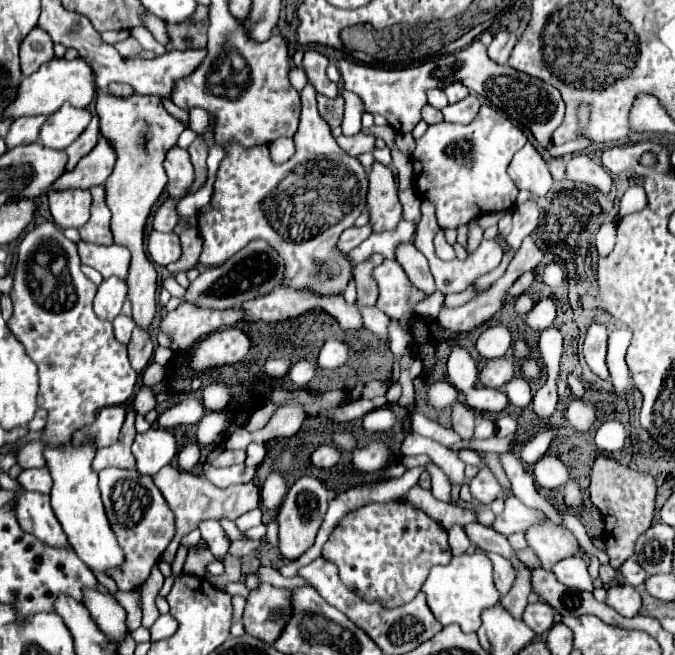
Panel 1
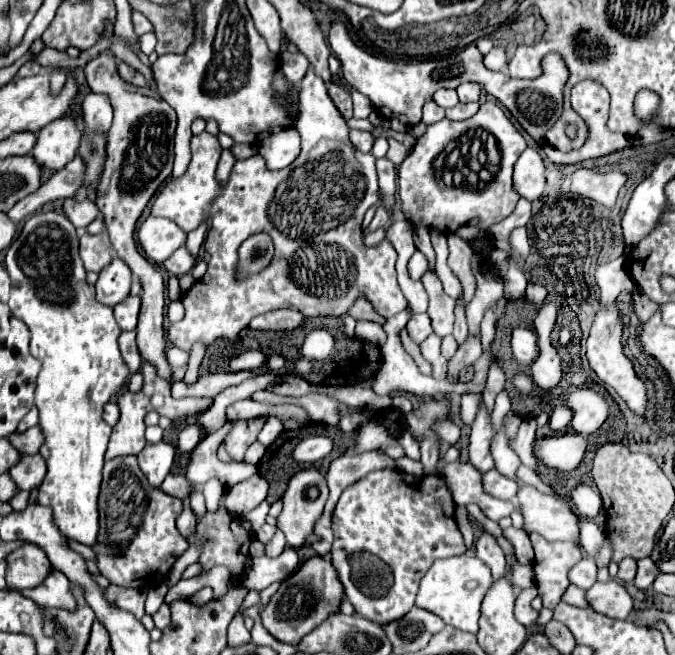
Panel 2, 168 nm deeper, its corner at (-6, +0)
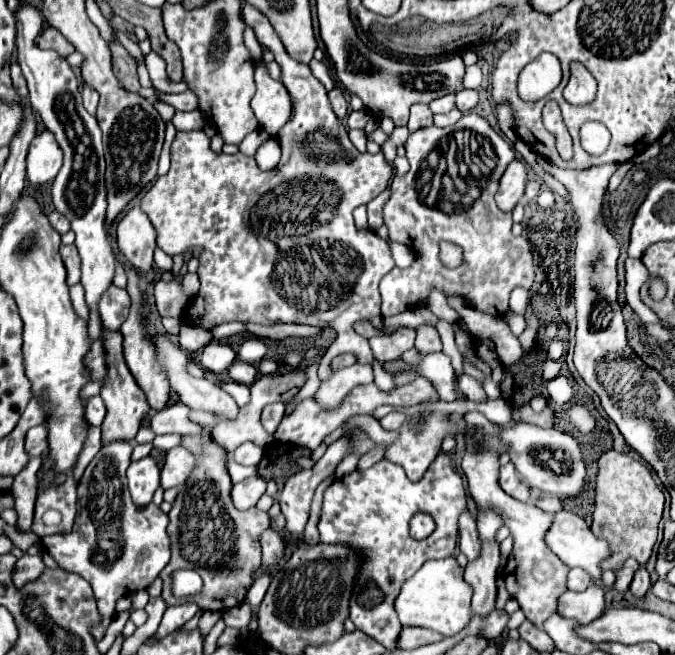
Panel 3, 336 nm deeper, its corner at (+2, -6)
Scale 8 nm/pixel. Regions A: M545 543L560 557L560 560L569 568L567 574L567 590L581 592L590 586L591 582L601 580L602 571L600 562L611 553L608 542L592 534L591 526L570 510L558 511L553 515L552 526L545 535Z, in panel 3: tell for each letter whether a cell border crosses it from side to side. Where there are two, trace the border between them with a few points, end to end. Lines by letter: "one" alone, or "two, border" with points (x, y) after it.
A: two, border (569, 568), (580, 567), (594, 580)

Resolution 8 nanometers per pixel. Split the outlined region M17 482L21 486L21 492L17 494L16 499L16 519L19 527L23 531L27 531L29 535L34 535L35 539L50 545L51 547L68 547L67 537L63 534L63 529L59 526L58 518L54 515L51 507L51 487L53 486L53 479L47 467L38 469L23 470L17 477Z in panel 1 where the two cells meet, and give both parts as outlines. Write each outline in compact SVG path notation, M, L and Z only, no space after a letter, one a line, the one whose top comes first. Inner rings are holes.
M47 467L23 470L17 477L21 491L31 491L49 494L53 486L53 479Z
M21 491L16 499L19 527L51 547L68 547L67 537L51 507L49 494Z

